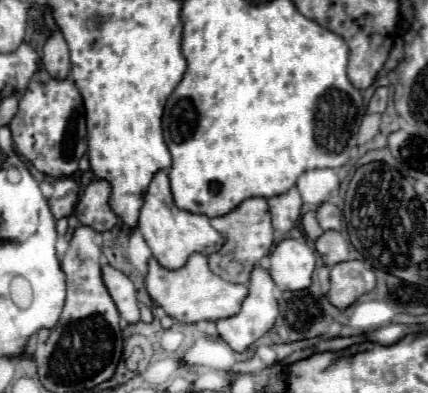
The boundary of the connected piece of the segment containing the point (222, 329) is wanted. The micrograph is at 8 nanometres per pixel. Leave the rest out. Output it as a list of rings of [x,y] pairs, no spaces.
[[[254,268],[252,270],[252,278],[250,278],[250,286],[248,286],[248,296],[246,296],[246,300],[244,300],[244,304],[242,304],[242,310],[236,314],[236,316],[230,316],[230,318],[222,318],[222,320],[218,320],[216,324],[218,324],[218,334],[220,334],[220,338],[232,348],[232,350],[236,350],[236,352],[246,352],[258,338],[262,338],[266,332],[270,332],[272,330],[272,326],[274,326],[274,320],[276,320],[276,316],[278,316],[278,302],[276,302],[276,290],[284,292],[284,290],[280,290],[274,282],[272,282],[272,278],[270,278],[270,274],[268,272],[264,272],[262,268]]]

